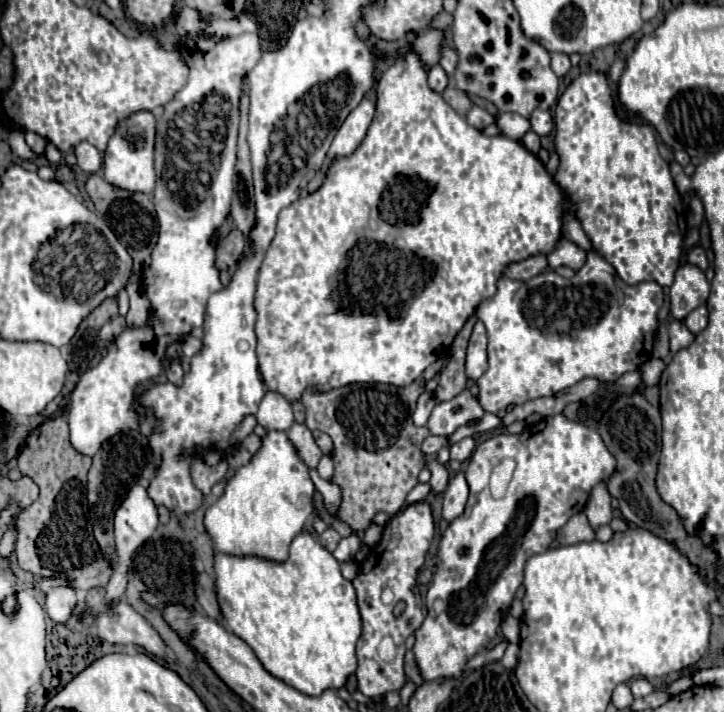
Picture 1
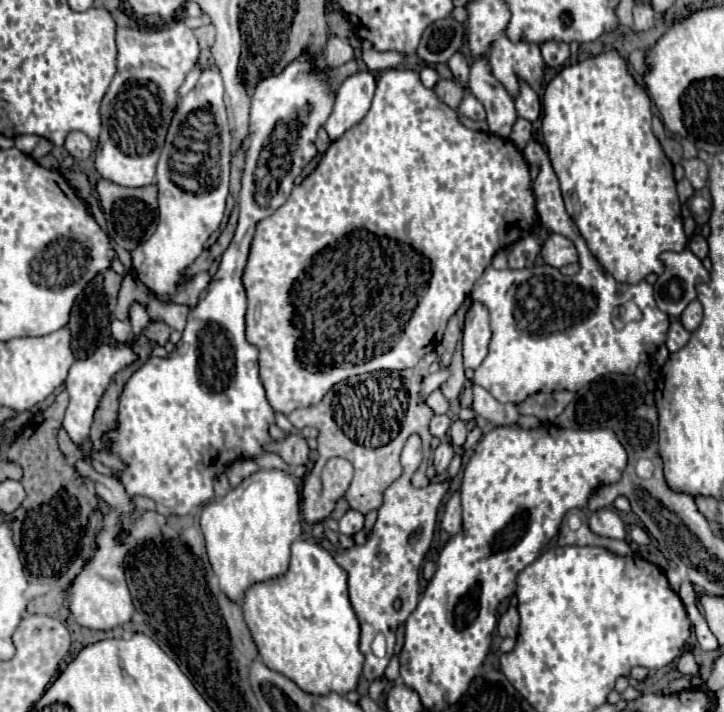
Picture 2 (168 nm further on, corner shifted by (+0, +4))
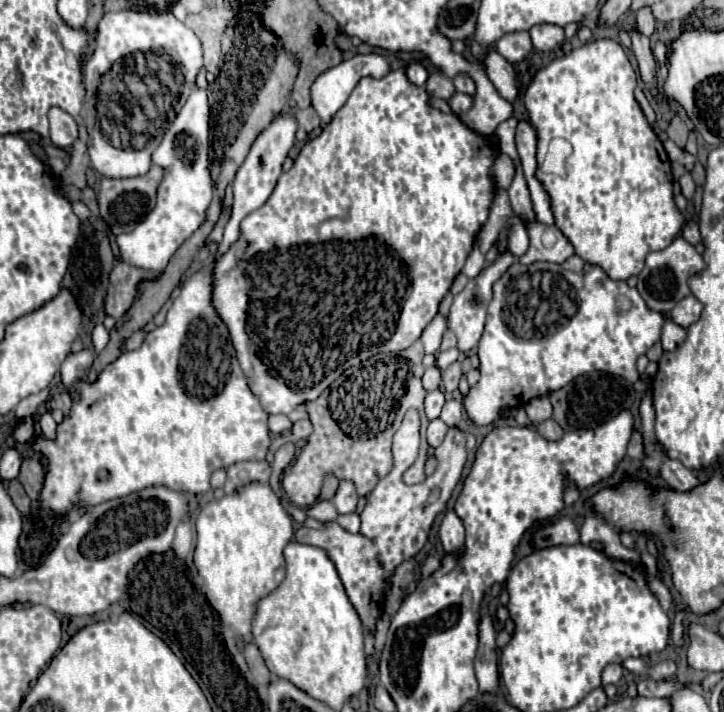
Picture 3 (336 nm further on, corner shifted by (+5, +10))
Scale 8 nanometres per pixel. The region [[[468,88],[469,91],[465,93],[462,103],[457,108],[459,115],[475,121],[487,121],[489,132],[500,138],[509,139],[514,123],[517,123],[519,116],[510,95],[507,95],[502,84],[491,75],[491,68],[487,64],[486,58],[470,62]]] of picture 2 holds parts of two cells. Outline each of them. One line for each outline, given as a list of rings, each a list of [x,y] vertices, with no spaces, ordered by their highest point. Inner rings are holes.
[[[486,58],[470,62],[468,88],[468,92],[484,105],[489,132],[509,139],[519,116],[510,95],[507,95],[502,84],[491,75]]]
[[[466,92],[462,103],[458,106],[459,115],[466,116],[475,121],[487,121],[487,114],[484,105],[469,92]]]

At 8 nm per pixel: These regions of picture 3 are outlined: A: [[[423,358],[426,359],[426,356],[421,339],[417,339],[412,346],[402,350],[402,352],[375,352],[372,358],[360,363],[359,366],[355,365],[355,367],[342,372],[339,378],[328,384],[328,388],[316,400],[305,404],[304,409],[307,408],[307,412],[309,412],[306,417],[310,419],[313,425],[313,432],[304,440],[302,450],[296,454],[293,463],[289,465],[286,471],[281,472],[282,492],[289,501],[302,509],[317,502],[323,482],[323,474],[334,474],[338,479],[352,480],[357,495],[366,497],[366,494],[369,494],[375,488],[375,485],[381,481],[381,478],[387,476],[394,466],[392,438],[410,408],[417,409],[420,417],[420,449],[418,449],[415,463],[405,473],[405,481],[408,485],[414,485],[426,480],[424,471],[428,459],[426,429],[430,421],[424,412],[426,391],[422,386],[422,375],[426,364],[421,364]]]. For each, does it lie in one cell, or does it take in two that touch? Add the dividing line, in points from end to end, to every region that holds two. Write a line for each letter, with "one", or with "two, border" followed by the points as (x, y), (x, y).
A: one

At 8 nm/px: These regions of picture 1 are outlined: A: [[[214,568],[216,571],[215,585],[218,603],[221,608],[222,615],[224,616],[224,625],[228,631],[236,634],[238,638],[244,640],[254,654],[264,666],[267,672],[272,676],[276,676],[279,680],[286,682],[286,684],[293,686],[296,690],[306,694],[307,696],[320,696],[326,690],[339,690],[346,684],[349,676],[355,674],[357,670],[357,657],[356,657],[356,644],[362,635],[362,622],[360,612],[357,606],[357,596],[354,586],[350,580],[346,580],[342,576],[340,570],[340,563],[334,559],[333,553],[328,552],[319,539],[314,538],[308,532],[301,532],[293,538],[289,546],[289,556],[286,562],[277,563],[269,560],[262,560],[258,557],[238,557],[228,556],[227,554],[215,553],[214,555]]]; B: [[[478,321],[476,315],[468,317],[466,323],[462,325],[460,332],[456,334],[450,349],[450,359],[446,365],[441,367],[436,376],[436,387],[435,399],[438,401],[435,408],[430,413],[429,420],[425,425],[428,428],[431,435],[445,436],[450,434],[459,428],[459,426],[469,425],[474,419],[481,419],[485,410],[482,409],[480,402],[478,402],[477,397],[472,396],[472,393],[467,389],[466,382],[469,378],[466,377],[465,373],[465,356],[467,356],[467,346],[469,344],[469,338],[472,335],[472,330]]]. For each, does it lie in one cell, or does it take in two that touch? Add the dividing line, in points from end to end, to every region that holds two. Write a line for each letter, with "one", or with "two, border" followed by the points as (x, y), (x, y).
A: one
B: two, border (467, 389), (450, 399), (445, 399), (438, 403)

